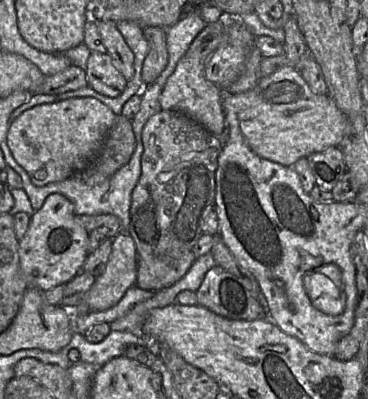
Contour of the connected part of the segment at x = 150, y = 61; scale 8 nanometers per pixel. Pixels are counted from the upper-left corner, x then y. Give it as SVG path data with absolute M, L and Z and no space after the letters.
M153 26L143 27L144 36L149 44L149 52L144 60L141 73L144 84L154 82L167 65L166 29Z

